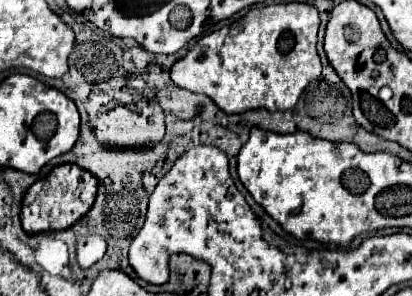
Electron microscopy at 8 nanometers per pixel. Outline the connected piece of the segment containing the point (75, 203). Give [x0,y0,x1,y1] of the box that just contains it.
[20,164,98,234]

